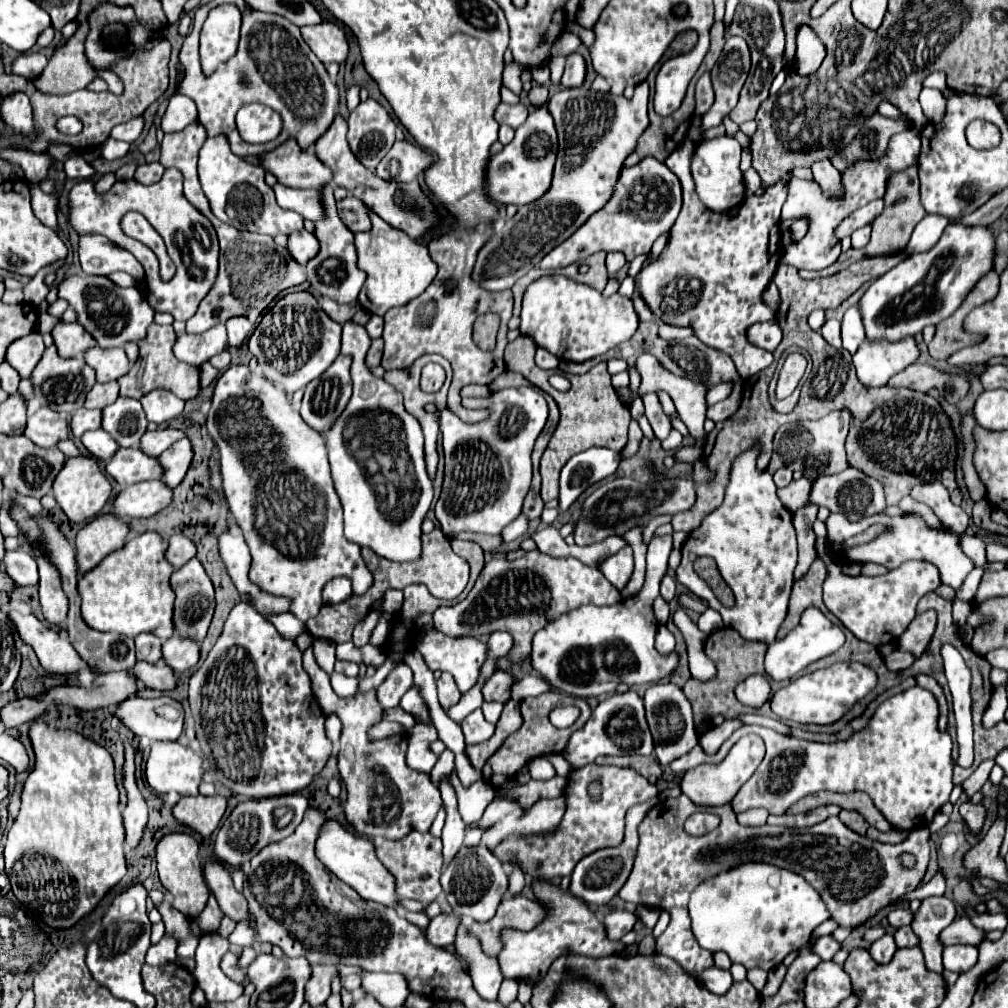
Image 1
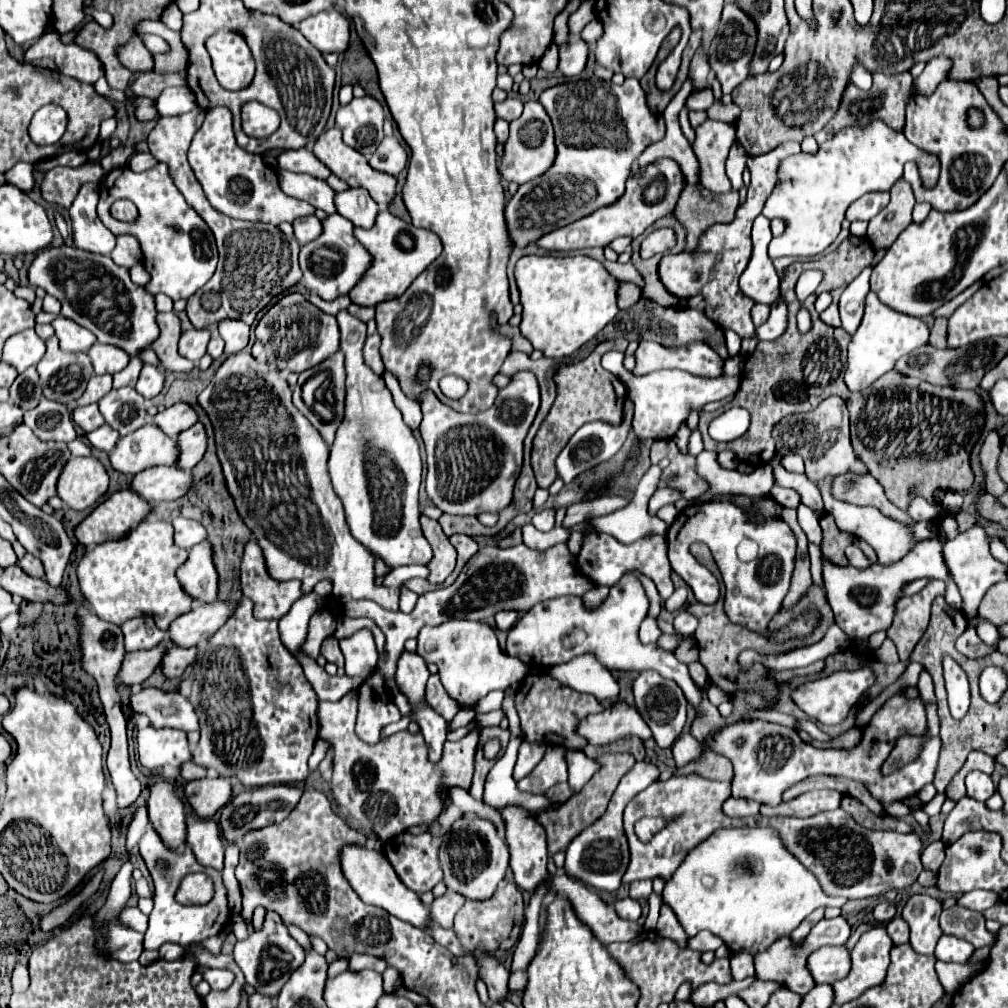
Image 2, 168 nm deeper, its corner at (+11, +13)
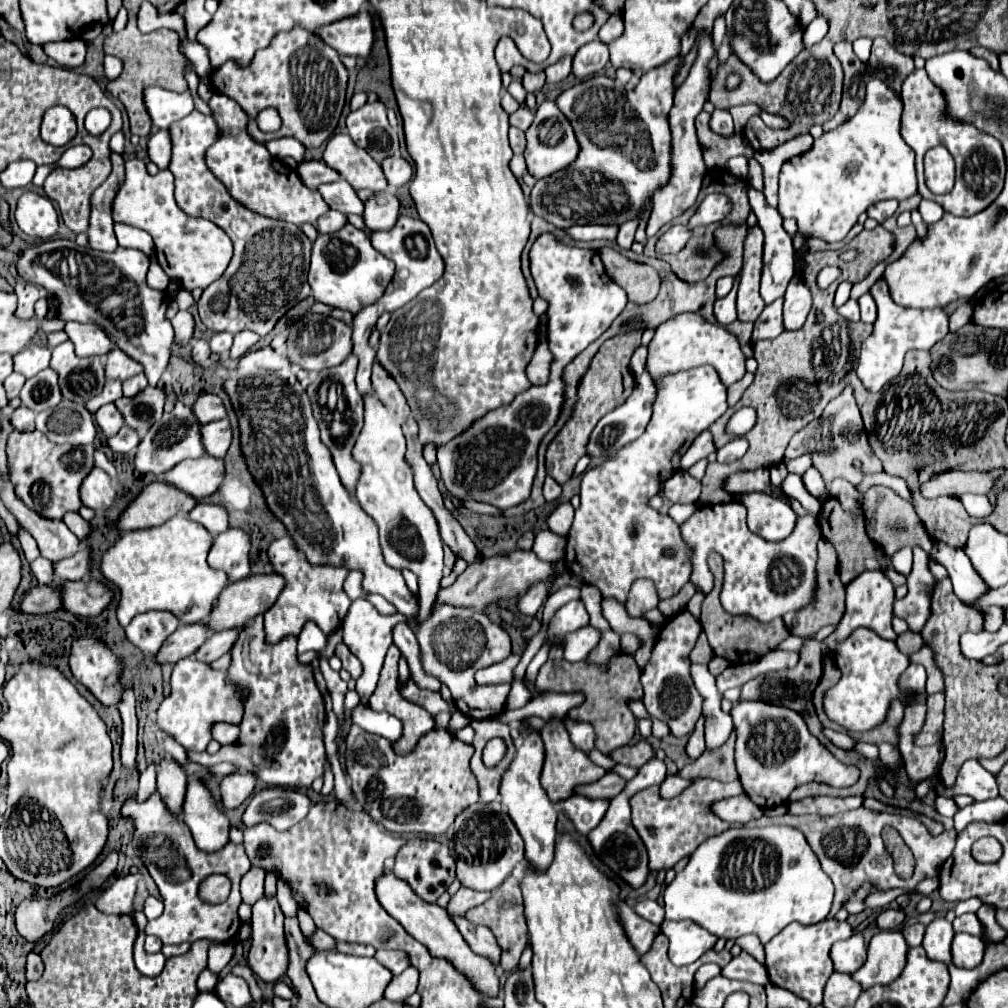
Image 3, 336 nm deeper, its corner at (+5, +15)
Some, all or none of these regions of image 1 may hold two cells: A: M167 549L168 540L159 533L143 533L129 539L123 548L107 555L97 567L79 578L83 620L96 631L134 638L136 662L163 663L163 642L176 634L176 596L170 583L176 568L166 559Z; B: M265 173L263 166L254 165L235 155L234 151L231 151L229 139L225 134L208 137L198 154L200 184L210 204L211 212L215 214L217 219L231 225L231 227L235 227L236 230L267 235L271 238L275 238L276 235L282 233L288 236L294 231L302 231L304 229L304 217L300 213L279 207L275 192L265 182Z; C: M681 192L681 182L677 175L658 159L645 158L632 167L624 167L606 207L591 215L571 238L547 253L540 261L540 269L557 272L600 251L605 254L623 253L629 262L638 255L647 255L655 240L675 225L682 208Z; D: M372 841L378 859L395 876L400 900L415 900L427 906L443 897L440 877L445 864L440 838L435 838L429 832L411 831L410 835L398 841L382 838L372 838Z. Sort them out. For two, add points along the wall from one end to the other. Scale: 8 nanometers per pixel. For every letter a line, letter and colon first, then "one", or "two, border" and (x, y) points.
A: two, border (134, 638), (141, 632), (150, 632), (164, 641)
B: one
C: one
D: one

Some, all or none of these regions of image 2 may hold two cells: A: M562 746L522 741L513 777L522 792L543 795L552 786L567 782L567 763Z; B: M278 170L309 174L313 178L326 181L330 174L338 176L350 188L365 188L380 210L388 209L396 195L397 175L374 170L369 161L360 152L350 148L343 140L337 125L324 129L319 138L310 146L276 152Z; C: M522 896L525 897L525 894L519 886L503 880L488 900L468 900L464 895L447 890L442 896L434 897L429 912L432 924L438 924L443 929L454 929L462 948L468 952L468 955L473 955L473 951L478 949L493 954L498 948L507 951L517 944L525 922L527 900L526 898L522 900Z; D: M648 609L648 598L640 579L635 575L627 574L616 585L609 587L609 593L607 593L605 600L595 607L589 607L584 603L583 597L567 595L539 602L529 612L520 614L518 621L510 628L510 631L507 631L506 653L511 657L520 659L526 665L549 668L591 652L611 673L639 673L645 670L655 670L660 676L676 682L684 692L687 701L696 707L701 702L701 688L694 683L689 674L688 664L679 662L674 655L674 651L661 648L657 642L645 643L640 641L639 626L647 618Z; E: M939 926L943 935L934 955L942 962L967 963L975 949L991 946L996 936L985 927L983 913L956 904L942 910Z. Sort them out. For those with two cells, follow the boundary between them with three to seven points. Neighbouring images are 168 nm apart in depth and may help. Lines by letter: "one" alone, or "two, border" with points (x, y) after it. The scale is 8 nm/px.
A: two, border (548, 746), (534, 767), (517, 781)
B: two, border (311, 147), (312, 152), (331, 173)
C: two, border (465, 899), (454, 914), (453, 927)
D: one
E: two, border (943, 934), (951, 934), (965, 939), (974, 949)

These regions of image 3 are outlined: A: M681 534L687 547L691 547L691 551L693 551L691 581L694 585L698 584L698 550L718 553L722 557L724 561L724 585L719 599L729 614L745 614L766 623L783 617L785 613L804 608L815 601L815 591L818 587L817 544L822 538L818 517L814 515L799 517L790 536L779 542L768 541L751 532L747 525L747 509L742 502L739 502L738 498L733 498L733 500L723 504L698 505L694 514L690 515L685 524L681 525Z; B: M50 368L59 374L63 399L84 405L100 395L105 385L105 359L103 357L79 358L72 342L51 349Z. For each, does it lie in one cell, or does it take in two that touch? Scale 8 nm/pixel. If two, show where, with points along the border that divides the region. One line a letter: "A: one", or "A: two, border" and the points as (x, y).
A: one
B: one

